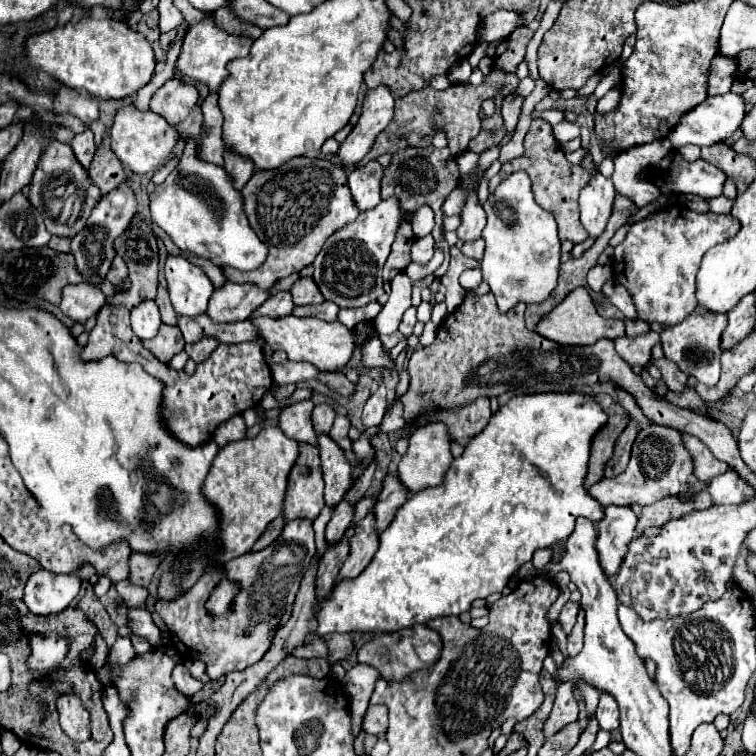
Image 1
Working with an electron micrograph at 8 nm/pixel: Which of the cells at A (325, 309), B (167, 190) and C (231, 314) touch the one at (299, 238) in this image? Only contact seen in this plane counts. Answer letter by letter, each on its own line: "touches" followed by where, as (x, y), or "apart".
A: apart
B: touches (255, 235)
C: touches (248, 283)

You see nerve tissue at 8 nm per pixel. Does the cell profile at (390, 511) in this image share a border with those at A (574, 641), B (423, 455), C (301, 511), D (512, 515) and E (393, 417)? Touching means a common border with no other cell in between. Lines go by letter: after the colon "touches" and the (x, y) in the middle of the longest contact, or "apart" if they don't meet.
A: apart
B: touches (403, 484)
C: apart
D: touches (395, 515)
E: apart

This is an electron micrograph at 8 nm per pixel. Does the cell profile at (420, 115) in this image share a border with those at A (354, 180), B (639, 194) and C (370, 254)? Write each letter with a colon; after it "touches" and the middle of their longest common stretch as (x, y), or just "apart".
A: touches (366, 163)
B: apart
C: apart

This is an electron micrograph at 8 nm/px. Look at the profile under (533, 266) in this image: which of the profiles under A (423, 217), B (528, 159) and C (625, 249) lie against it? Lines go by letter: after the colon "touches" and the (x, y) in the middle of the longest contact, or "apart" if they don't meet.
A: apart
B: touches (533, 198)
C: apart

